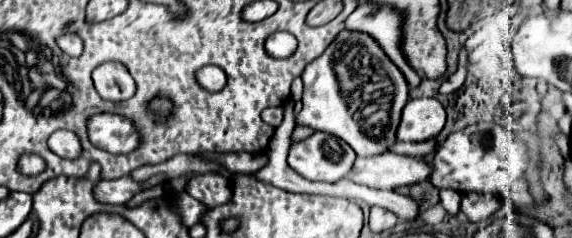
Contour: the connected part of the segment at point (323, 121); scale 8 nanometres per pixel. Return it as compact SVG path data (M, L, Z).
M337 36L331 46L327 46L327 50L315 58L311 64L307 64L305 72L303 72L303 110L295 116L295 126L303 124L307 128L319 130L319 132L327 132L333 134L337 138L343 138L357 156L373 156L373 154L383 154L385 150L389 150L391 144L395 144L395 132L399 126L399 116L403 106L407 104L409 96L407 96L407 80L401 74L401 70L391 64L389 60L385 60L385 72L387 76L391 76L391 82L395 84L395 92L391 92L391 108L387 108L387 116L383 116L383 120L375 120L375 116L371 116L371 120L367 120L367 124L359 124L347 104L343 104L343 96L339 96L339 82L335 80L335 72L331 72L331 52L335 52L335 48L339 48L339 44L345 44L341 36Z

